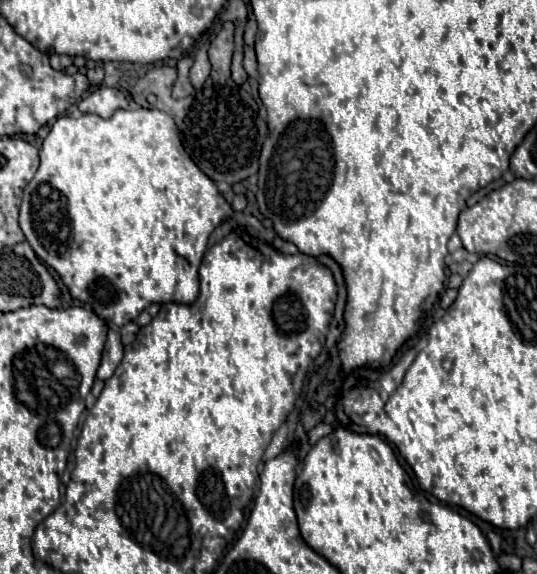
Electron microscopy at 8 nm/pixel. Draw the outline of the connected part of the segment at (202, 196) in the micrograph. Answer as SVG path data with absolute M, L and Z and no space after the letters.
M139 108L139 110L117 110L109 120L103 120L95 114L83 114L81 118L71 118L71 116L61 116L55 120L51 132L43 140L43 148L39 152L41 156L41 166L35 174L35 178L25 186L23 194L23 204L21 204L21 214L19 214L19 226L35 250L35 254L51 266L63 284L69 288L71 296L83 304L85 308L97 312L101 320L123 326L135 320L141 310L145 310L149 304L163 304L163 302L183 302L183 304L193 304L197 300L199 292L199 276L197 268L201 264L201 256L205 254L207 242L211 232L215 230L217 224L221 224L225 219L235 220L240 227L247 224L241 224L242 215L233 211L229 202L223 198L223 194L217 190L213 180L205 176L197 164L189 158L185 148L181 146L181 138L177 132L177 126L173 118L161 110L151 110L151 108Z

